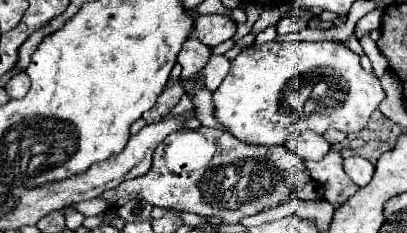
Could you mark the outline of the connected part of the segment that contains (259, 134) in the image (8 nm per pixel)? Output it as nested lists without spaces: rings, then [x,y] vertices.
[[[266,42],[244,48],[230,62],[230,72],[214,92],[214,118],[234,138],[246,144],[264,146],[266,130],[266,138],[270,138],[270,146],[274,146],[284,144],[288,140],[288,134],[306,130],[312,130],[316,134],[324,134],[328,128],[336,128],[342,132],[358,132],[366,126],[370,114],[384,98],[386,94],[380,86],[380,80],[360,66],[360,58],[356,52],[344,48],[338,42]]]

